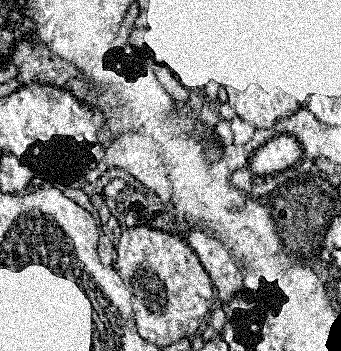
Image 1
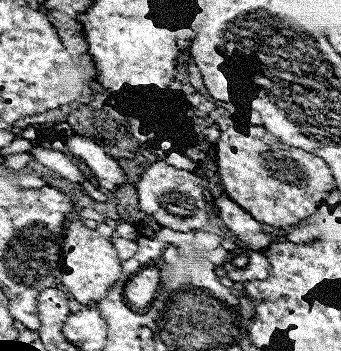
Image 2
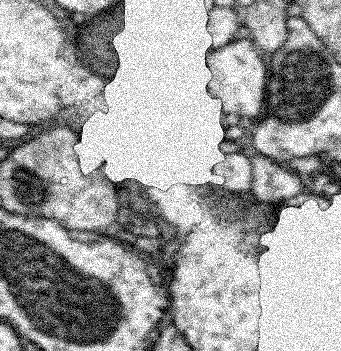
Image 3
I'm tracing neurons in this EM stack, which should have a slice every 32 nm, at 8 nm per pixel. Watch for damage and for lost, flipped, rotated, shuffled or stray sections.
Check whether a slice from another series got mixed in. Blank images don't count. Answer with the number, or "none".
none

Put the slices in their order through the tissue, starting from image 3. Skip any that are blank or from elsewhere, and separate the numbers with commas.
3, 2, 1

